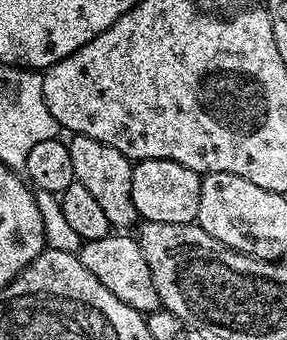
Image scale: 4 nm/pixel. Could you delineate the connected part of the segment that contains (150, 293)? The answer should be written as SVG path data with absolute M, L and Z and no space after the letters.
M110 232L94 242L82 242L79 257L83 268L111 292L111 296L119 296L123 304L135 308L146 316L155 310L162 309L159 292L155 288L155 280L152 279L151 268L141 251L136 237L128 238L125 232Z

